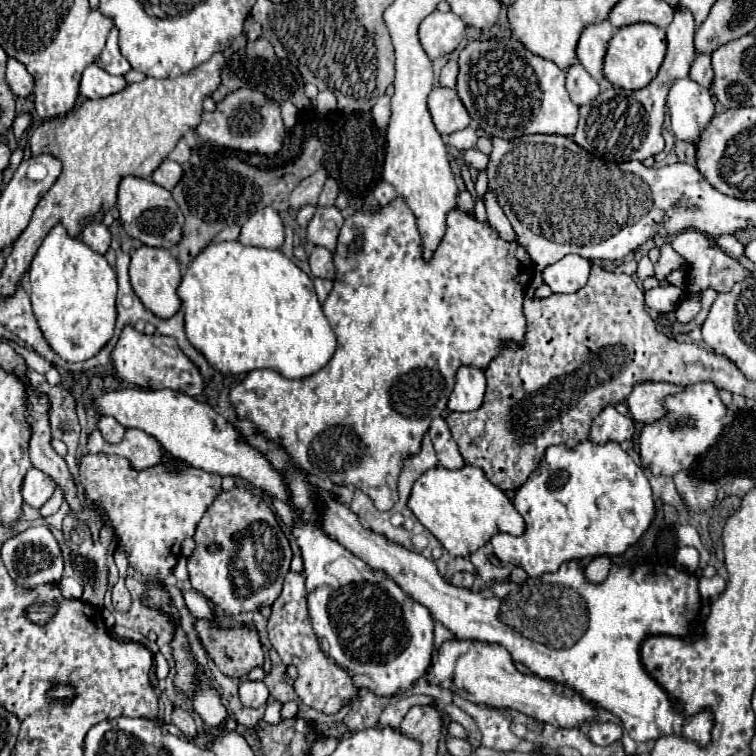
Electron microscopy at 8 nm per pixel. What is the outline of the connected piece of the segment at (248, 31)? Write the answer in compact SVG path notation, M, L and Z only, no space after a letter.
M248 17L248 19L244 21L244 37L246 37L248 41L256 41L260 35L262 35L262 27L260 27L260 23L254 21L252 17Z

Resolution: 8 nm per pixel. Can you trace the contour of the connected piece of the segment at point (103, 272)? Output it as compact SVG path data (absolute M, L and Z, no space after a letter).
M58 223L38 247L30 265L30 299L38 325L50 347L66 361L86 361L114 335L116 273L104 255L92 251L80 237L68 235Z

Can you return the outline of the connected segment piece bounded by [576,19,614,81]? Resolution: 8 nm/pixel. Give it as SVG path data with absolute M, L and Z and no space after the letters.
M604 19L600 23L586 25L582 35L580 35L580 39L578 39L578 47L576 47L578 61L584 65L584 69L596 81L600 81L604 77L604 73L602 73L602 61L604 61L606 45L608 45L612 33L614 33L614 27L610 25L608 19Z

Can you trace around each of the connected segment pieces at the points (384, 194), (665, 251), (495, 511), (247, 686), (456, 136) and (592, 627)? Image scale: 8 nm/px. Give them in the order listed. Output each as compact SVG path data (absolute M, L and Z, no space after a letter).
M380 181L380 183L376 185L376 189L374 189L374 197L376 197L376 201L378 201L380 205L386 205L386 203L390 203L390 201L396 197L396 189L394 189L390 183Z
M668 243L660 247L660 253L662 253L660 261L654 265L658 279L666 279L668 273L674 269L686 269L686 259L682 255L674 253L674 249L670 249Z
M442 465L428 469L414 483L408 499L408 509L444 545L444 549L452 557L474 553L498 531L510 535L524 533L524 519L514 509L506 493L492 485L482 469L472 465L464 465L456 471L450 471Z
M242 681L240 685L240 701L246 705L246 707L260 707L268 701L270 697L270 691L266 687L264 681Z
M466 127L464 131L452 133L450 141L448 141L448 145L456 147L456 149L464 149L464 151L466 149L476 149L476 143L478 143L478 133L472 127Z
M320 489L318 493L320 493L320 499L322 499L322 503L324 503L322 529L324 529L330 537L334 537L340 545L344 545L346 549L350 549L356 557L364 559L372 569L382 569L382 571L384 571L390 579L394 579L412 599L416 599L418 603L426 605L426 607L430 609L430 613L432 613L432 617L438 619L444 627L448 627L458 639L488 641L488 643L498 643L498 645L506 647L508 653L512 655L512 661L514 661L514 663L526 665L534 675L538 675L538 677L542 677L542 679L546 679L546 681L554 681L554 683L560 683L560 685L570 687L574 693L578 693L578 695L584 697L586 701L590 701L590 703L594 703L594 705L598 705L598 707L610 711L612 715L616 715L616 717L624 723L624 729L630 733L630 737L632 737L634 741L650 741L650 739L654 741L654 739L658 739L658 737L662 737L662 735L672 735L672 733L678 733L678 735L684 735L684 737L688 737L688 739L694 739L694 741L698 741L700 745L706 745L706 741L710 741L710 729L712 729L710 713L698 713L698 715L694 715L694 717L690 717L690 719L686 719L686 717L682 717L682 715L676 715L676 713L674 713L674 707L672 707L672 701L668 699L668 693L644 671L644 667L642 667L642 663L640 663L640 645L642 645L644 639L648 639L648 637L652 637L652 635L684 637L684 635L688 633L688 625L690 625L690 621L696 617L698 607L700 607L698 577L696 577L694 573L688 573L688 571L682 571L682 569L676 569L676 567L660 567L660 565L648 565L648 563L644 563L644 565L614 565L614 567L610 569L606 581L602 581L602 583L592 583L592 581L588 581L586 575L584 575L584 565L580 565L580 561L574 559L574 561L568 561L568 563L560 565L560 569L558 569L556 573L544 573L544 575L540 575L540 577L526 579L522 585L514 585L512 581L506 581L506 583L494 585L492 591L490 591L490 589L484 589L484 591L476 591L476 593L474 593L472 589L454 587L452 583L444 581L444 577L438 573L434 561L422 557L420 553L402 549L400 545L394 545L392 541L386 541L386 537L382 537L382 535L374 533L374 531L366 531L366 529L360 525L358 517L356 517L348 507L344 507L344 505L338 503L338 501L334 501L334 499L330 497L330 493L326 493L326 491L322 491L322 489Z

